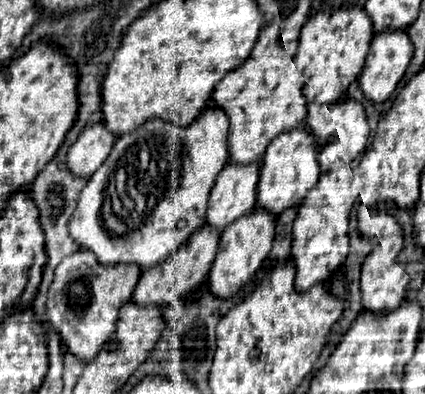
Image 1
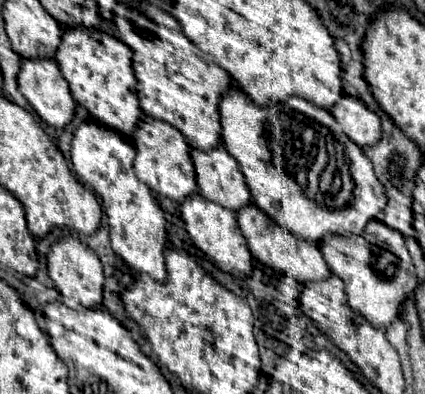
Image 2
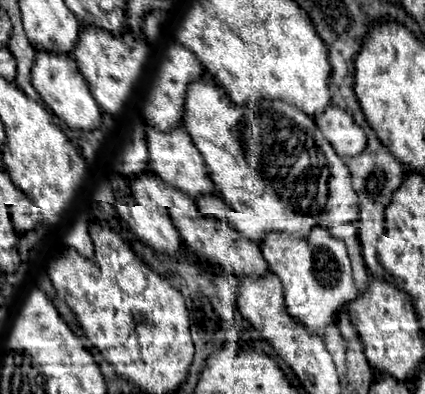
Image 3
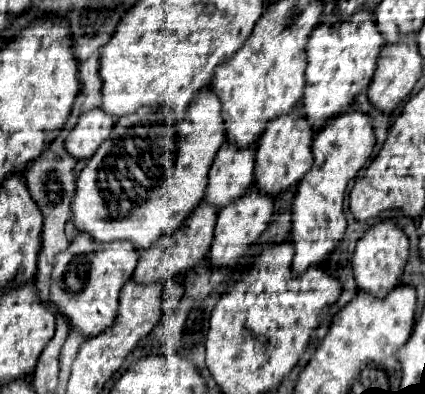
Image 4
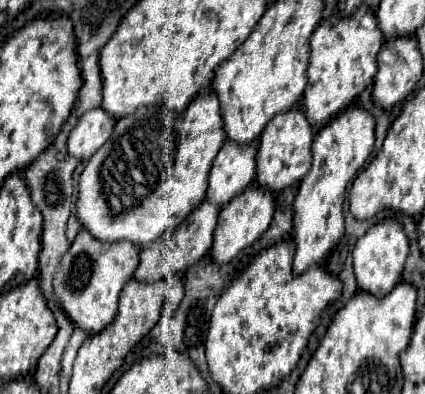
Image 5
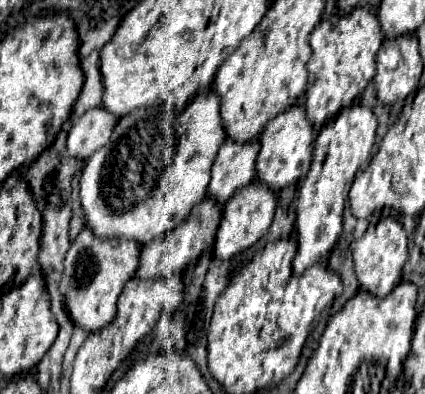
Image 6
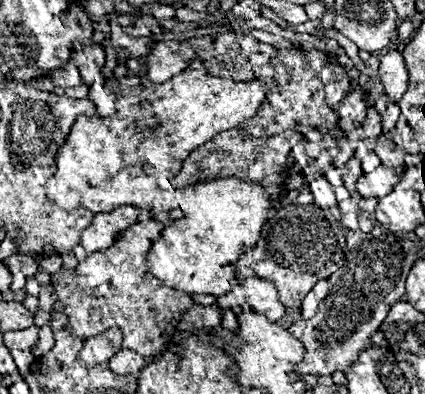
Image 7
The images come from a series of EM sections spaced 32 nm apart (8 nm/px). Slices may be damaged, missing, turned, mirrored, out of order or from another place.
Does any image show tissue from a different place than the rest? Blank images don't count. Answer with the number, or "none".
7

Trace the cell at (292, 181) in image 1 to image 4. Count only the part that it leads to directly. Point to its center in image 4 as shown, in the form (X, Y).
(285, 154)

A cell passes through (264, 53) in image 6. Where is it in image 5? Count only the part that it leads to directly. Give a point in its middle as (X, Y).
(266, 76)

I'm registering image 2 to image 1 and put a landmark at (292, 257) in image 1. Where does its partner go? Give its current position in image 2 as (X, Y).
(168, 247)

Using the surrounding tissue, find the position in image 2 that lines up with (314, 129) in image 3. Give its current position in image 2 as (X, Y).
(330, 121)

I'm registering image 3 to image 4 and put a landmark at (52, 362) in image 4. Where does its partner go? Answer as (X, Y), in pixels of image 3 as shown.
(351, 355)

